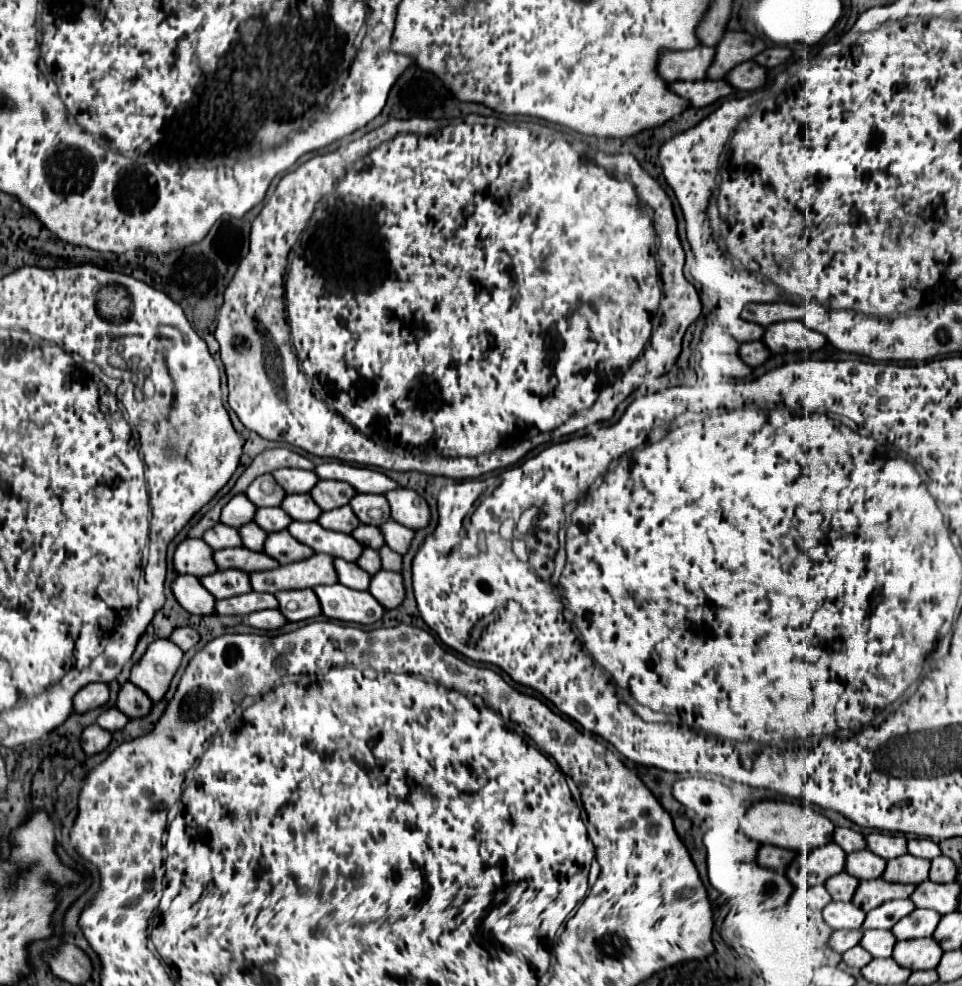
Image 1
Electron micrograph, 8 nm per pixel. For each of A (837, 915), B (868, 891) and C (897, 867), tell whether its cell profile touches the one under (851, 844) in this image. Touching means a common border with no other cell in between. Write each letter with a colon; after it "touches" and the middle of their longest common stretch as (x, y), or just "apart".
A: apart
B: apart
C: apart

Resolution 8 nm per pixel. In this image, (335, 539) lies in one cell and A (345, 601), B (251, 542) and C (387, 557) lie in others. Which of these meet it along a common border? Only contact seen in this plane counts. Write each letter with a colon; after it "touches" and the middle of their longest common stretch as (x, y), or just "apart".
A: apart
B: apart
C: apart

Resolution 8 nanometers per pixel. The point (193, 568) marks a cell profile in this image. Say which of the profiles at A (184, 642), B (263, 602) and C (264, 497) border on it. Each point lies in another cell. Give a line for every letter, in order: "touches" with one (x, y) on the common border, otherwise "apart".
A: apart
B: apart
C: apart

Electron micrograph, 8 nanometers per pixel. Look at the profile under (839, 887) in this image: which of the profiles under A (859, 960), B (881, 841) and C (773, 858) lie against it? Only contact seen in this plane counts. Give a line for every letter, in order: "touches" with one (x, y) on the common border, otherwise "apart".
A: apart
B: apart
C: apart

